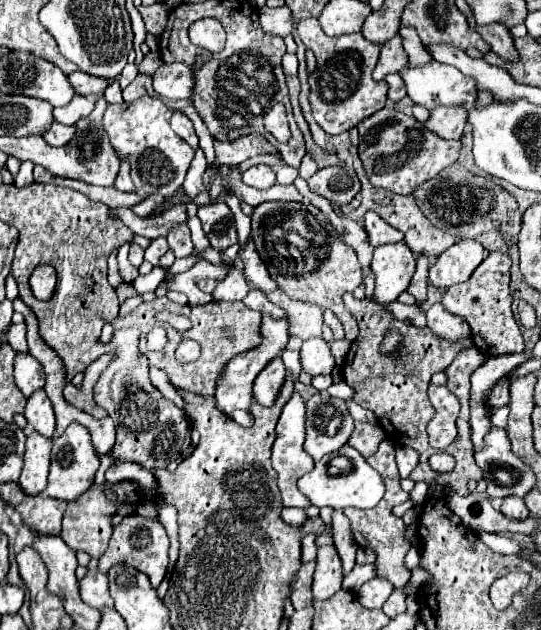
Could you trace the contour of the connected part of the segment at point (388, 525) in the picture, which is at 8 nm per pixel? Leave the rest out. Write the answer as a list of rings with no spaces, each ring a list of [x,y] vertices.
[[[384,438],[380,442],[380,448],[374,456],[366,458],[366,462],[370,466],[374,466],[382,478],[384,478],[384,484],[386,484],[386,494],[384,498],[378,502],[378,506],[370,508],[370,510],[360,510],[360,508],[348,508],[344,510],[344,514],[350,518],[350,524],[352,524],[352,534],[354,534],[354,540],[360,548],[364,550],[372,550],[376,554],[376,574],[378,577],[386,578],[394,584],[406,584],[410,580],[410,570],[406,568],[404,564],[404,556],[406,552],[410,550],[410,540],[406,538],[406,524],[402,522],[402,518],[396,518],[392,514],[392,508],[396,504],[402,504],[410,498],[408,492],[404,492],[400,488],[400,472],[398,472],[398,466],[396,466],[396,460],[394,460],[394,444]]]

